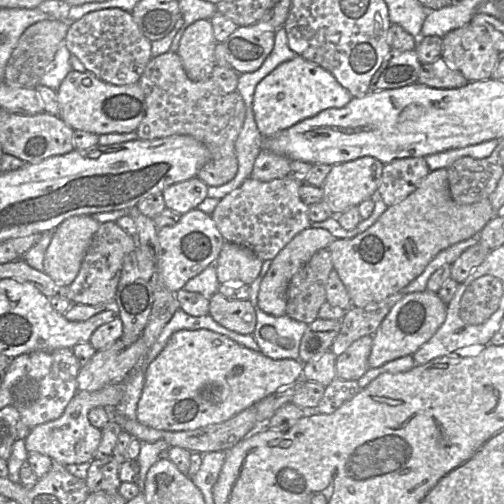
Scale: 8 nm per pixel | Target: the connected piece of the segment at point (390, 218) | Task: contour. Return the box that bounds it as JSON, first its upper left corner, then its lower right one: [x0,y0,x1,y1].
[328,169,495,307]

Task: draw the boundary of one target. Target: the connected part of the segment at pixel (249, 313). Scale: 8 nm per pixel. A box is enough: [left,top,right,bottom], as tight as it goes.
[209,292,256,334]

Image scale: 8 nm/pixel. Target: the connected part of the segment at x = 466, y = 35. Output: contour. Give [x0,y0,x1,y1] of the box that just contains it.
[441,23,501,82]

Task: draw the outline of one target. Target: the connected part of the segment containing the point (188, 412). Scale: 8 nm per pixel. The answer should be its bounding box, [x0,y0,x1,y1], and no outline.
[135,330,303,432]

